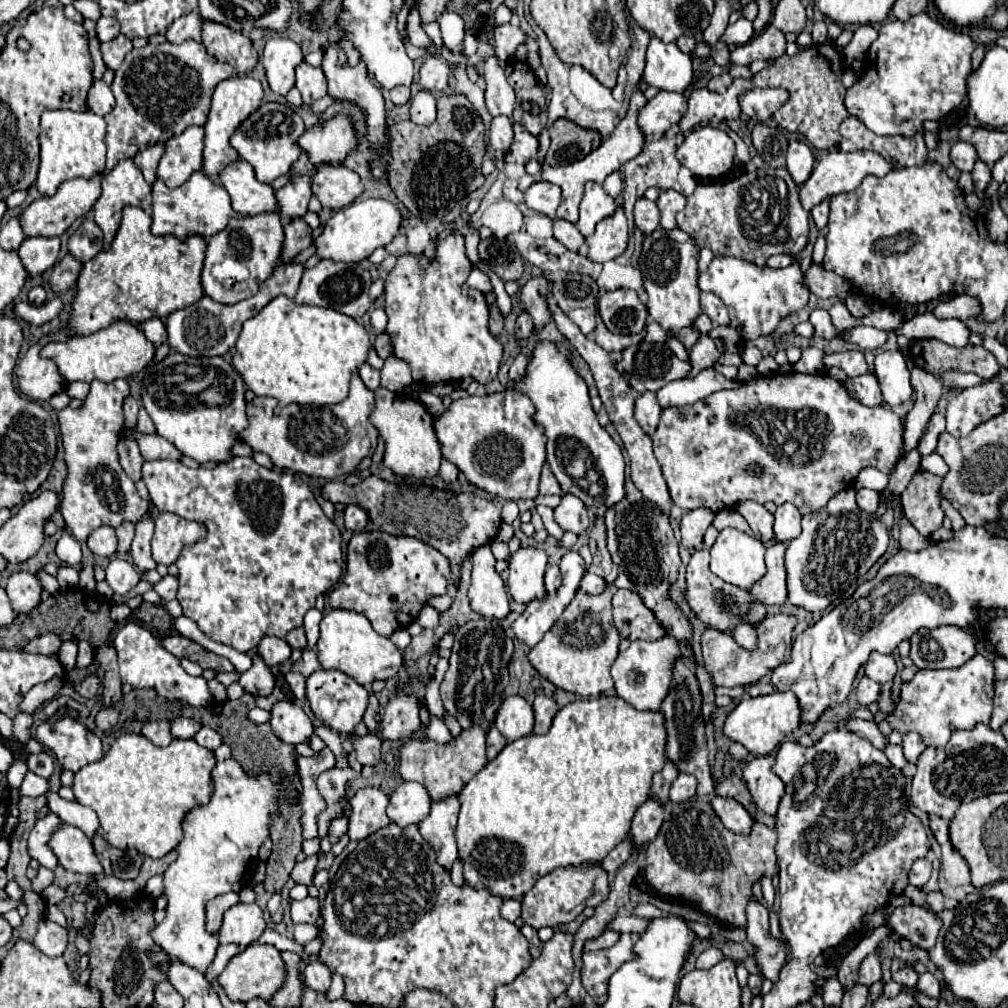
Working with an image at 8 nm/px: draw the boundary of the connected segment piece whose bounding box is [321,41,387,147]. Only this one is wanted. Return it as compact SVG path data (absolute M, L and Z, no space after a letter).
M331 41L325 49L325 55L323 55L323 73L329 81L329 95L331 97L339 97L339 99L345 99L345 101L351 101L359 107L365 109L367 113L367 123L369 123L369 141L371 145L379 145L383 139L385 139L385 129L387 129L387 123L385 123L385 105L383 105L383 95L379 91L379 87L373 83L373 79L369 77L367 69L365 69L365 63L359 59L357 65L347 65L347 53L343 51L341 43L339 41Z

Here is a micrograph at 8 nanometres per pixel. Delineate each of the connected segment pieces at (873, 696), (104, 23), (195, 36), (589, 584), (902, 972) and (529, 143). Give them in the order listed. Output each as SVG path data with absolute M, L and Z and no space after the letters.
M863 677L857 685L857 701L861 705L871 705L871 703L877 703L879 701L879 695L881 695L881 687L879 683L871 681L869 677Z
M101 17L101 19L97 21L97 37L99 37L101 43L115 39L119 33L121 33L121 29L119 29L119 23L117 23L115 19Z
M189 13L179 17L167 31L165 37L169 43L183 43L187 39L193 41L201 41L201 27L199 27L199 15L197 13Z
M587 573L587 575L583 577L583 581L581 581L581 589L587 591L587 593L599 593L599 591L603 591L605 587L607 587L607 583L605 583L601 577L593 575L593 573Z
M905 965L905 967L901 967L899 971L895 971L893 973L893 981L897 981L899 985L903 985L903 987L915 987L915 983L917 983L917 979L919 979L919 973L911 967L911 965Z
M519 123L513 125L513 133L515 133L513 143L507 149L505 163L521 163L521 165L525 165L537 153L537 147L539 147L537 137L533 137L529 131L525 131Z

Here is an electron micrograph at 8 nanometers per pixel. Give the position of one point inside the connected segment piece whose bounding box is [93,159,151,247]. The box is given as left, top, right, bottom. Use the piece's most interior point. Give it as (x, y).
(125, 185)

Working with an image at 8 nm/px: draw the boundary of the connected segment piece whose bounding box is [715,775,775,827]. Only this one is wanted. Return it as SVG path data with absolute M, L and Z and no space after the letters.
M729 775L729 777L725 777L721 783L717 783L717 785L715 785L715 795L719 795L719 797L733 797L735 801L739 801L739 803L749 811L749 815L751 815L755 821L759 821L759 823L763 823L763 825L767 825L767 827L773 827L775 817L759 811L759 807L753 803L753 799L751 799L751 795L749 795L747 785L745 785L737 775Z

